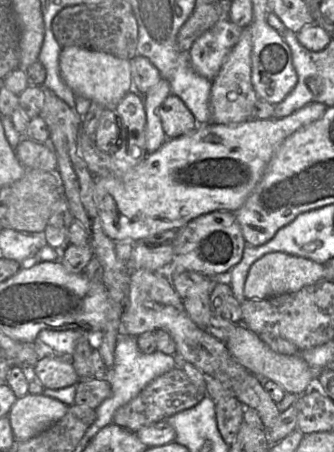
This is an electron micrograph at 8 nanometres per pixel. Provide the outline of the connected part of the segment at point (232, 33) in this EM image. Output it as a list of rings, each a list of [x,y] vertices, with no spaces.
[[[221,18],[213,27],[203,33],[190,49],[190,63],[200,76],[213,81],[225,59],[239,41],[243,28]]]

